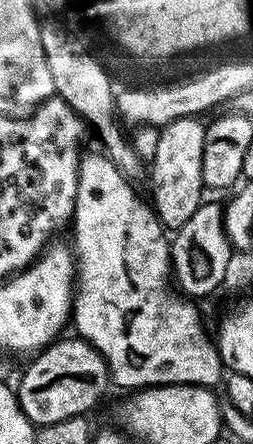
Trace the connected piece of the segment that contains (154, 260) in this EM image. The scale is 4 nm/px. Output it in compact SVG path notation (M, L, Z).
M97 152L81 157L77 206L71 221L71 244L75 249L75 291L71 324L72 327L77 327L76 335L96 348L97 353L105 359L112 383L116 387L118 384L128 390L140 390L162 384L220 385L223 365L217 345L210 333L209 336L205 333L201 316L193 305L196 303L171 287L171 240L166 229L157 219L152 203L146 197L144 200L133 189L136 188L134 181L128 180L109 161L108 156Z

